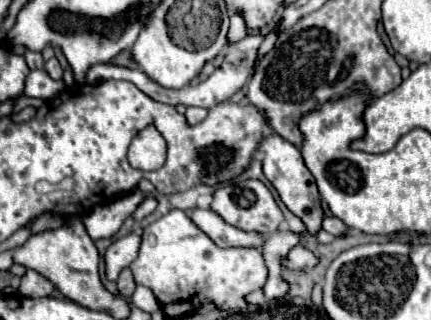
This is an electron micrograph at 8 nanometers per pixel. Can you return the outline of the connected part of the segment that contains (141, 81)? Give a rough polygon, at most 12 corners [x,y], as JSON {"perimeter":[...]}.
{"perimeter":[[263,35],[225,49],[197,87],[165,89],[143,71],[97,63],[85,83],[125,79],[159,103],[211,109],[253,75]]}

